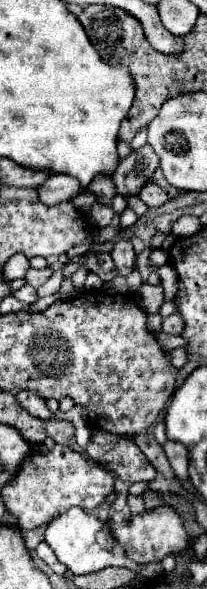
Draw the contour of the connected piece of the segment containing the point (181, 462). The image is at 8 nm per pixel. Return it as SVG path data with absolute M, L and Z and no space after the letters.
M166 440L166 442L164 442L164 450L166 450L168 462L170 462L174 474L176 474L180 480L186 480L186 478L188 478L188 460L190 460L186 446L180 444L180 442Z

